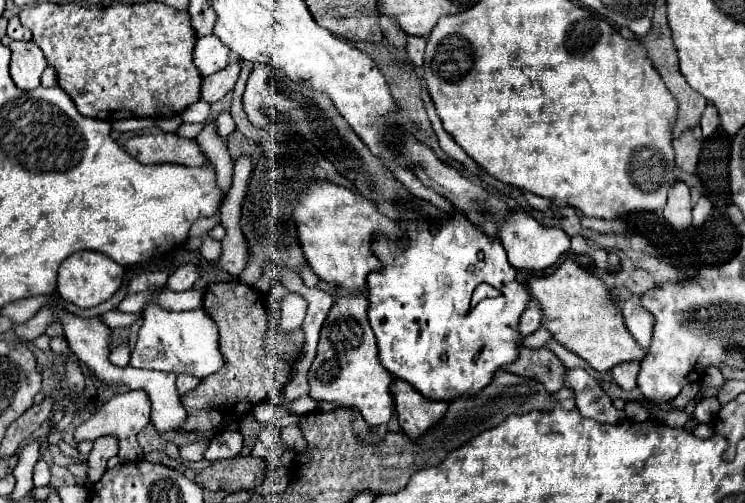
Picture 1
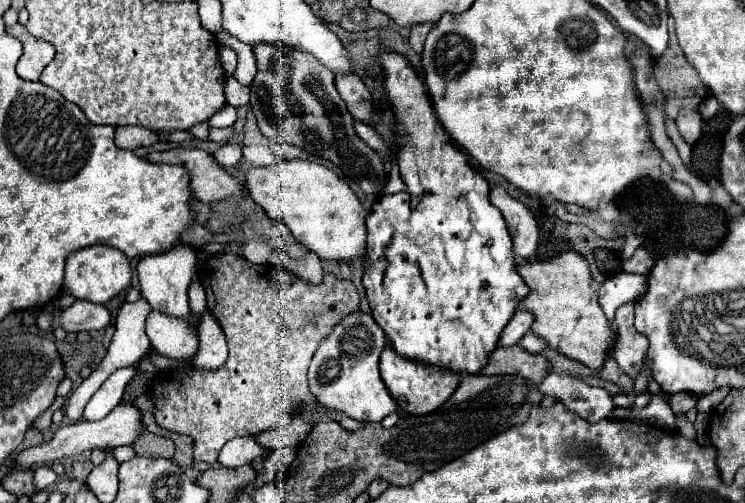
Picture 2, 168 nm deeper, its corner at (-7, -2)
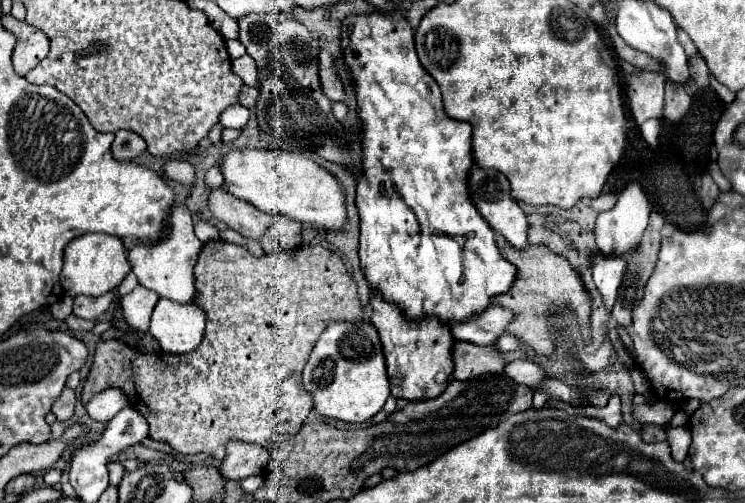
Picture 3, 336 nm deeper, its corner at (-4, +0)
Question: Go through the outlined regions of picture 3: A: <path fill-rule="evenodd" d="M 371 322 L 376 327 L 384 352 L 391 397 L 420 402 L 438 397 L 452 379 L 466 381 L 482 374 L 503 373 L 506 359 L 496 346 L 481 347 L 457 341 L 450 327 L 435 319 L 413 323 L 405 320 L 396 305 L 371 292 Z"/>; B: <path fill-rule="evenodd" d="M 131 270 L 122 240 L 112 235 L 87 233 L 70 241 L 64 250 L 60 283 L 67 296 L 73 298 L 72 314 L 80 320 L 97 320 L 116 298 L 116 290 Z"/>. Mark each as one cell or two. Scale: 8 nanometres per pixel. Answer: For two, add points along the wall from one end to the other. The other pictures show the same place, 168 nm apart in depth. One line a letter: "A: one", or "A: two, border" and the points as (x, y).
A: two, border (456, 339), (451, 352), (453, 358), (452, 378)
B: two, border (115, 292), (108, 291), (100, 296), (76, 295), (72, 297)

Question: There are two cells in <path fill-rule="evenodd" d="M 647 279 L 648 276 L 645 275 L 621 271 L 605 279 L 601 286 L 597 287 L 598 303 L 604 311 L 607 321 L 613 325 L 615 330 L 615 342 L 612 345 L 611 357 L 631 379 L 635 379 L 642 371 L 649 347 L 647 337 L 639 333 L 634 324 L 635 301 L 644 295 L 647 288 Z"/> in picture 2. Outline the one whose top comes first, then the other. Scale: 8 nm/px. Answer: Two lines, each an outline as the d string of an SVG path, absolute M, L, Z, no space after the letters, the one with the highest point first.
M621 271L605 279L598 286L598 303L606 315L607 321L614 324L619 307L638 300L647 288L648 276Z
M635 301L625 303L615 314L615 342L611 352L611 357L618 363L619 368L631 379L635 379L642 371L649 347L647 337L635 327L634 305Z

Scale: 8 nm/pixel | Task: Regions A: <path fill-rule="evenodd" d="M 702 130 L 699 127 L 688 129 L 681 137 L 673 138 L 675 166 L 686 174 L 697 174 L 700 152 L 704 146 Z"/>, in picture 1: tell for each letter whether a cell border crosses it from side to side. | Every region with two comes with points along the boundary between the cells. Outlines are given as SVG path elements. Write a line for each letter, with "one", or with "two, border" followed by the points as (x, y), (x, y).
A: one

